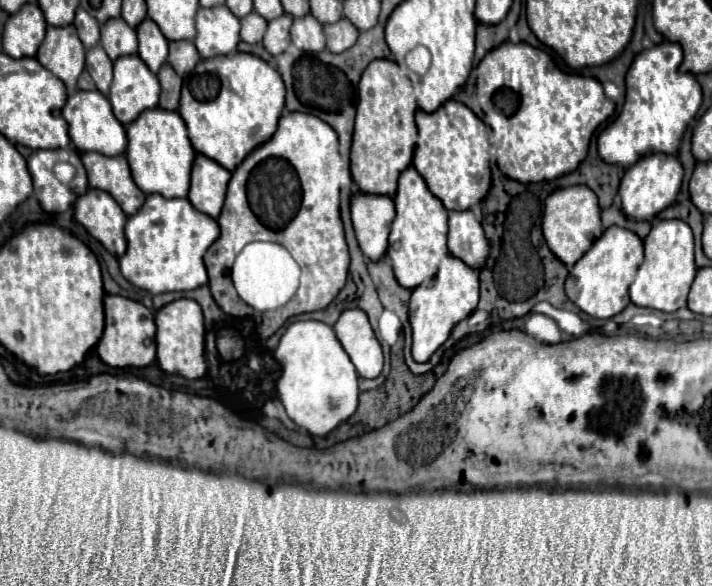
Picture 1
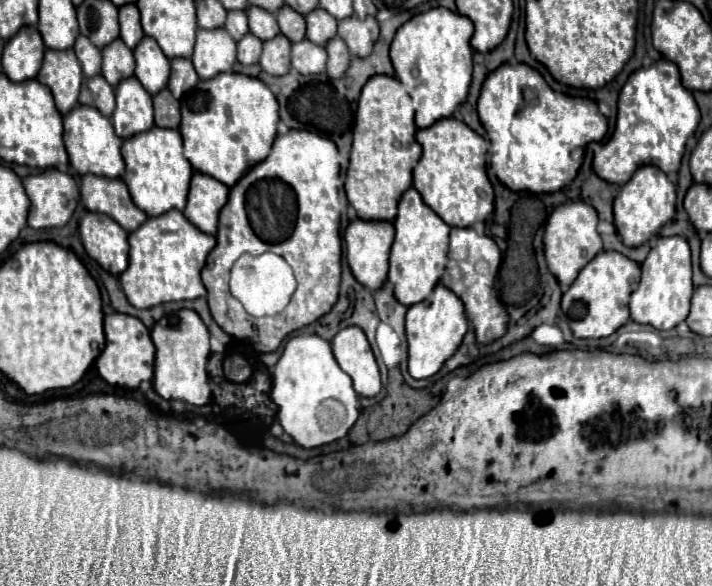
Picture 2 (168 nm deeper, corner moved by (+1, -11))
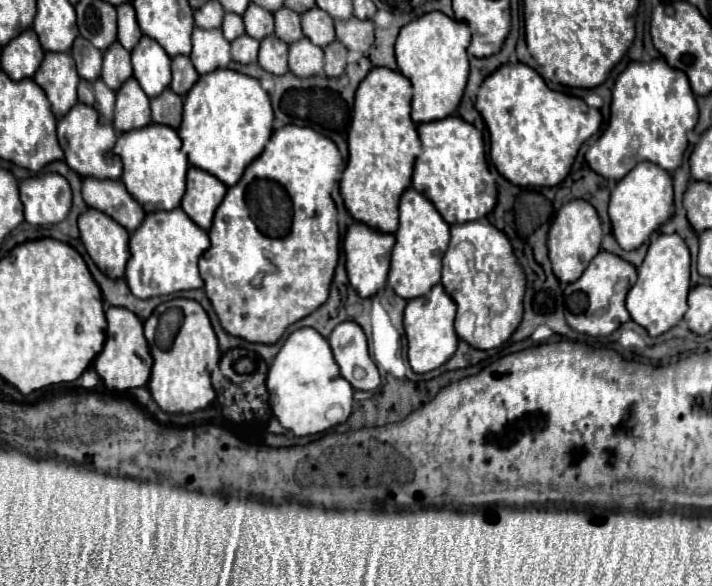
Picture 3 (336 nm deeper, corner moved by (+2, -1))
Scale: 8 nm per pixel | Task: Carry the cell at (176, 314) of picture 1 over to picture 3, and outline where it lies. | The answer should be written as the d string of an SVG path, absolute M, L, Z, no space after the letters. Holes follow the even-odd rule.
M176 299L176 307L184 313L184 323L176 335L174 345L168 351L162 351L154 345L154 333L150 331L150 319L146 321L146 339L150 341L150 353L154 359L152 375L148 381L148 391L158 407L166 413L194 413L206 409L214 401L211 373L218 367L220 347L210 325L210 319L202 305L192 299Z

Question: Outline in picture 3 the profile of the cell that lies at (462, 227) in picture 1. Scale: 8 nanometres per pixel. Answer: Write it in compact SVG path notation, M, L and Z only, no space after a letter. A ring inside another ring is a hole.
M488 221L452 225L450 231L452 239L444 253L442 287L458 307L454 329L474 349L486 351L500 347L522 321L526 275L518 265L508 237Z

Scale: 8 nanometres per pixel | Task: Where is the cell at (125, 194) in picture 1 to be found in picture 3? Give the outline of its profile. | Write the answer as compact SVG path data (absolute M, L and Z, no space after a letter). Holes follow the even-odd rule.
M86 177L82 183L82 197L88 207L106 213L128 233L136 231L146 215L138 201L130 197L122 181Z

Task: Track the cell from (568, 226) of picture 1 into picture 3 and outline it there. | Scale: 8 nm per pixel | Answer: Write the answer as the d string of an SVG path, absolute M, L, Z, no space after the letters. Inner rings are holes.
M582 199L566 203L548 233L548 255L552 261L552 271L558 277L560 283L574 283L586 269L586 265L596 257L600 251L600 241L602 241L602 225L596 209Z

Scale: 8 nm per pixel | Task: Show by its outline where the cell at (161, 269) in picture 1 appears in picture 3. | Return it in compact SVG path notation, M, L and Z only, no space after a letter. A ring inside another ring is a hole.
M180 207L172 211L148 213L142 225L130 235L126 283L130 285L130 291L142 299L200 289L204 287L204 281L198 273L198 259L208 247L208 233L200 229Z

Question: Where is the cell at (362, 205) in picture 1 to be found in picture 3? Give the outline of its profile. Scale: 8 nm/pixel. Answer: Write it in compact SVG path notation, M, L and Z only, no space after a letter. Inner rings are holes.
M352 223L348 227L348 241L344 237L344 253L346 253L346 273L348 281L354 287L354 291L360 297L374 297L388 279L388 269L390 269L390 255L394 247L394 235L388 233L378 233L376 229L364 225L364 223Z

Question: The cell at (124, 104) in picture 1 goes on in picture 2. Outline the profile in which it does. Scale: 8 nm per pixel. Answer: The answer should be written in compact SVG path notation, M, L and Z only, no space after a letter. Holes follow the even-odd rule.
M137 77L123 79L115 87L115 111L111 115L115 133L121 139L153 127L153 99Z

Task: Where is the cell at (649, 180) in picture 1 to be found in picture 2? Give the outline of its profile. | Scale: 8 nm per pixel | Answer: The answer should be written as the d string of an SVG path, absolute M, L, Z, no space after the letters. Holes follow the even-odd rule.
M639 167L635 175L619 189L613 205L615 213L615 227L619 237L627 247L639 247L649 241L667 221L675 215L675 185L673 181L659 171L659 167Z

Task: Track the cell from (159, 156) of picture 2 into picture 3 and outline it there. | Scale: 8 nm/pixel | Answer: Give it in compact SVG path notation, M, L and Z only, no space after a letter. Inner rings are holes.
M150 123L142 129L126 131L118 137L114 151L124 163L122 183L140 205L146 205L150 209L156 207L158 211L170 211L180 205L186 191L188 159L182 153L182 141L174 129L168 125Z

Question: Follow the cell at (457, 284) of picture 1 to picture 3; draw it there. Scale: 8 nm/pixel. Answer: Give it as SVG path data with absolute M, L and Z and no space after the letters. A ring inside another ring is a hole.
M436 285L428 295L410 299L404 311L404 331L408 339L408 361L414 373L428 373L444 365L456 351L458 335L454 333L456 305L446 297L442 285Z

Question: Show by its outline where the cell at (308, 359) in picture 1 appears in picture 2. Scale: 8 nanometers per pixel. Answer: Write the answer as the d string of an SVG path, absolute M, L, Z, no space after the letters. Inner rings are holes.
M295 335L287 341L281 359L275 365L273 371L273 389L271 399L277 405L277 417L283 425L285 433L293 437L293 441L301 447L321 447L325 443L337 441L347 435L347 431L353 427L353 423L359 417L359 395L353 389L351 377L335 363L333 351L329 341L321 339L319 335Z

